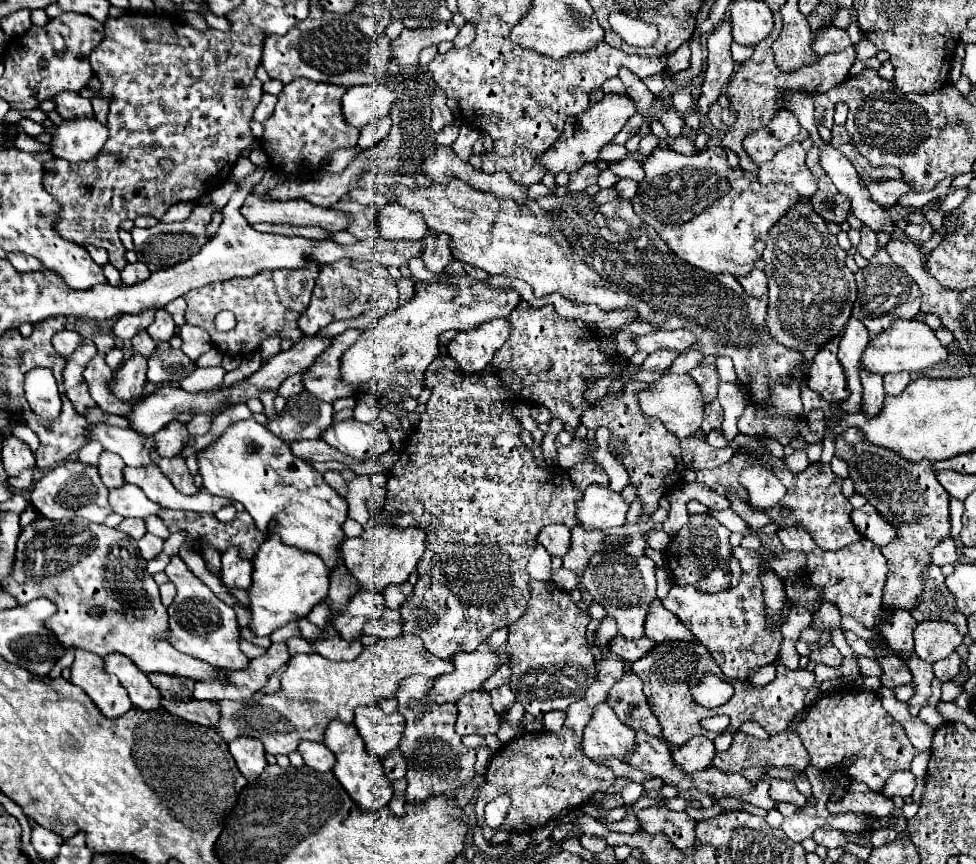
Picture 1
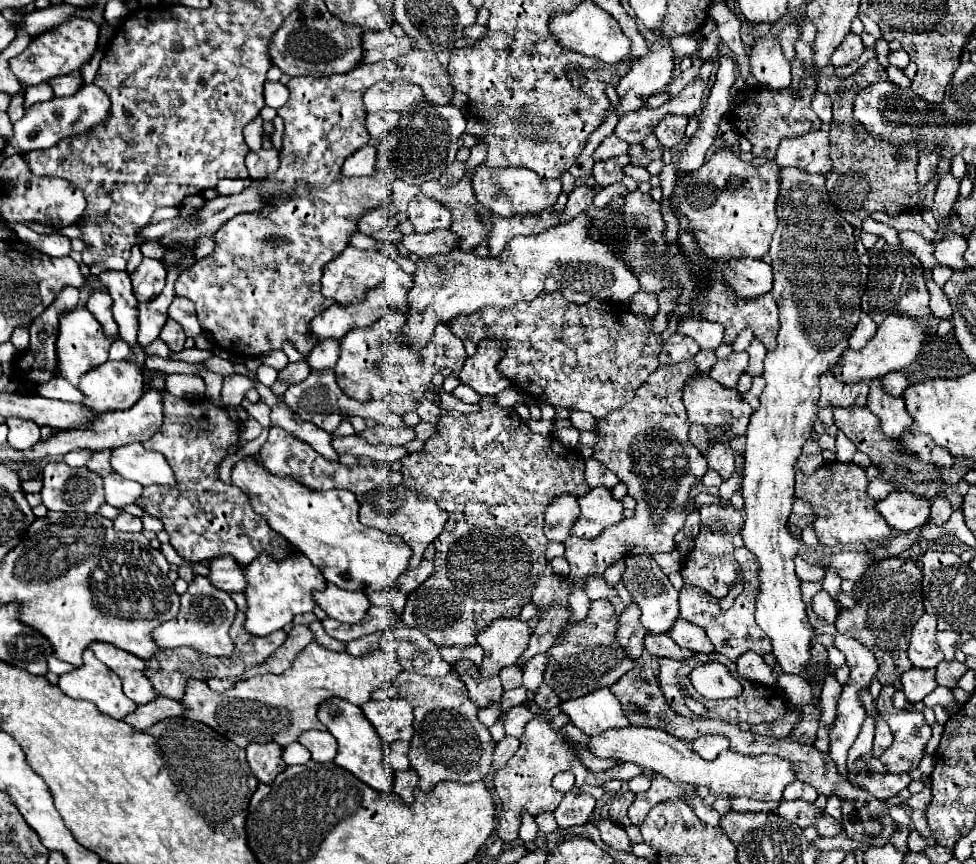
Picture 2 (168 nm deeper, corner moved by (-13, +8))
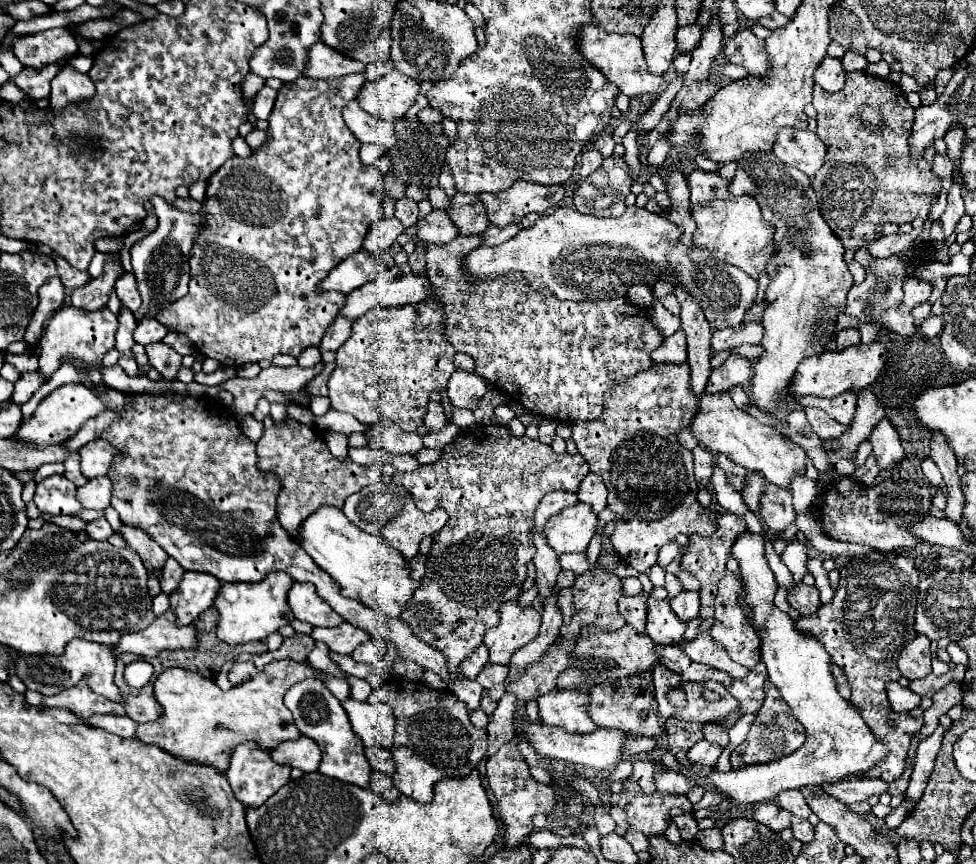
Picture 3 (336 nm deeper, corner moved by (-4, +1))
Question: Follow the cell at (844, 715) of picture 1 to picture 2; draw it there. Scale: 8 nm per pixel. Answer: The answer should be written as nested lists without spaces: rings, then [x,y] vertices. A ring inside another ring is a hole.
[[[884,685],[884,687],[882,687],[882,693],[880,693],[880,699],[878,699],[878,703],[876,703],[878,713],[880,713],[880,715],[884,717],[884,721],[890,725],[892,735],[894,735],[892,747],[888,747],[888,749],[884,751],[884,755],[880,755],[880,761],[888,767],[890,773],[908,773],[910,769],[916,769],[918,763],[920,763],[920,759],[924,757],[924,745],[926,745],[926,741],[930,739],[932,729],[930,729],[930,725],[926,723],[926,719],[924,719],[924,715],[922,715],[920,711],[908,713],[908,711],[898,711],[898,709],[894,709],[894,707],[892,707],[892,695],[894,695],[894,691],[896,691],[896,689],[894,689],[892,685]]]

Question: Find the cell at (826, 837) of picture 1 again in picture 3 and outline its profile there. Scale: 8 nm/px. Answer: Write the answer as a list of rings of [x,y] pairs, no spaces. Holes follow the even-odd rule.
[[[793,816],[793,818],[791,818],[791,830],[793,830],[795,838],[801,840],[803,844],[811,842],[813,836],[815,836],[815,830],[813,830],[813,826],[809,824],[809,820],[803,820],[803,818],[795,818],[795,816]]]

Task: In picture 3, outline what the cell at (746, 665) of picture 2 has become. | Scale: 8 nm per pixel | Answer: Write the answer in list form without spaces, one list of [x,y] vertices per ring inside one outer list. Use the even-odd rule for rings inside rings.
[[[701,632],[695,640],[681,640],[679,648],[683,650],[683,654],[687,654],[693,662],[701,662],[707,664],[715,670],[723,670],[727,672],[731,678],[741,680],[743,676],[747,676],[747,668],[743,668],[741,664],[735,664],[725,652],[723,648],[719,648],[719,644],[715,644],[709,636],[709,632]]]

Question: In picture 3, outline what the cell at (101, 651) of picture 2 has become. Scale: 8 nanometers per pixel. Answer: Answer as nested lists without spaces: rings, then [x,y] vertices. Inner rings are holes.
[[[71,640],[65,648],[63,656],[21,656],[19,664],[15,664],[17,668],[17,676],[25,682],[25,686],[29,690],[37,690],[43,696],[55,696],[61,690],[75,686],[83,676],[89,676],[89,684],[93,688],[93,692],[107,696],[109,700],[115,700],[119,704],[123,704],[123,696],[121,690],[117,688],[113,676],[115,676],[115,656],[113,650],[109,646],[101,646],[95,642],[87,642],[87,640]]]

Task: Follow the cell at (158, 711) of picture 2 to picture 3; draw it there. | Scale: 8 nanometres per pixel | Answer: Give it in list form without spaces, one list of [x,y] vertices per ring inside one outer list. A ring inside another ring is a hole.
[[[101,714],[91,716],[87,720],[87,724],[97,726],[97,728],[103,728],[103,730],[107,730],[111,734],[121,736],[121,738],[133,738],[135,736],[135,728],[139,726],[129,716],[101,716]]]

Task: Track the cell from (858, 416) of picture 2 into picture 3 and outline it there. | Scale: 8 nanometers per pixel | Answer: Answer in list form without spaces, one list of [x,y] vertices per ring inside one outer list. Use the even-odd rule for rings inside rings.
[[[805,408],[805,414],[807,414],[807,420],[809,420],[811,428],[815,430],[815,434],[823,440],[835,440],[843,432],[849,430],[849,426],[839,424],[837,420],[833,420],[827,412],[823,412],[819,408]]]

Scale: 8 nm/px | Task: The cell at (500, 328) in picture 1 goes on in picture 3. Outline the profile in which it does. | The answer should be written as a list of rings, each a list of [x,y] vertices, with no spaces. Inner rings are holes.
[[[457,368],[457,372],[447,382],[447,396],[455,408],[477,408],[479,398],[489,392],[487,380],[483,380],[475,372],[467,372]]]

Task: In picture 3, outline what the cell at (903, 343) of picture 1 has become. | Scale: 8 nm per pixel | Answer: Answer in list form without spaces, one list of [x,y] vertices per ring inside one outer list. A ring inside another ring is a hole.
[[[883,342],[857,344],[857,346],[851,346],[845,350],[833,350],[833,352],[821,354],[821,356],[809,356],[799,364],[797,374],[793,376],[795,398],[809,396],[809,394],[823,396],[823,398],[835,398],[847,390],[867,388],[877,380],[879,372],[885,366],[885,360],[887,360],[887,346]]]

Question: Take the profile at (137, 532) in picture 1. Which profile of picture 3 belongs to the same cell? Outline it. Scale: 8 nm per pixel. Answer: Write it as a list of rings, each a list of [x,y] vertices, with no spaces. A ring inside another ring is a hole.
[[[99,518],[99,520],[93,520],[93,522],[89,522],[87,524],[87,528],[85,528],[85,532],[89,534],[89,538],[93,538],[93,540],[109,540],[113,534],[115,534],[115,530],[111,528],[111,524],[105,520],[105,518]]]

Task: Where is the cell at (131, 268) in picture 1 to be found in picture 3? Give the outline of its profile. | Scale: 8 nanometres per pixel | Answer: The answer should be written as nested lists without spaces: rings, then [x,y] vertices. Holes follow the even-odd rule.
[[[123,272],[117,280],[115,280],[115,292],[119,296],[119,300],[123,304],[127,304],[127,308],[131,308],[131,312],[137,312],[141,306],[141,294],[137,290],[137,280],[133,272]]]

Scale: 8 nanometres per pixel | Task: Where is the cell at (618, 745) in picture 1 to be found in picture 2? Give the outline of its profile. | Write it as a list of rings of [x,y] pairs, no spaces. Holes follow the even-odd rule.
[[[596,689],[596,693],[562,701],[560,709],[570,717],[570,723],[588,737],[600,735],[608,729],[630,725],[618,699],[612,697],[610,689]]]

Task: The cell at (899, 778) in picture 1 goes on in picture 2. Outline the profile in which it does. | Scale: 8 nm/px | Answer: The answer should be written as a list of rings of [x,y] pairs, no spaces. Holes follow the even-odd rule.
[[[850,773],[848,777],[856,787],[872,793],[876,799],[884,801],[896,793],[900,793],[902,789],[906,789],[910,785],[910,775],[908,773],[870,773],[870,775],[854,775]]]

